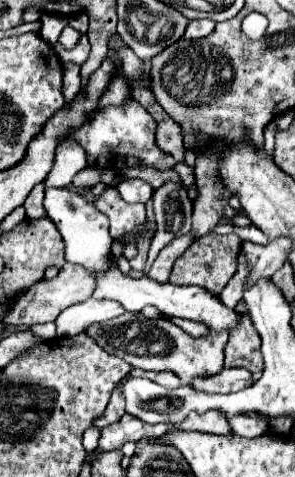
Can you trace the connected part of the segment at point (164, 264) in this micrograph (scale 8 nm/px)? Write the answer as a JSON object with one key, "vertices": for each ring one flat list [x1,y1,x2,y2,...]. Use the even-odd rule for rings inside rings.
{"vertices":[[191,232,185,234,185,236,181,236,181,238,175,238,173,242,169,242,169,244,159,252,159,256,155,258,148,276,159,283,168,282,177,256,183,254,183,252,189,248,191,242,193,242,193,234,191,234]]}

